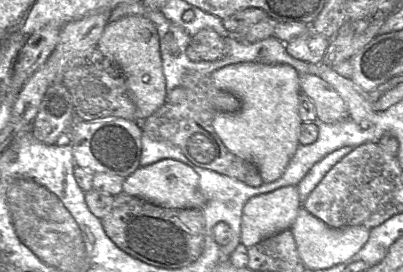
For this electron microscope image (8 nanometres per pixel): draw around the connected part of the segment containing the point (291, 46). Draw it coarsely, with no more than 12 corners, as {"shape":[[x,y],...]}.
{"shape":[[311,26],[283,44],[293,58],[319,64],[330,42]]}

